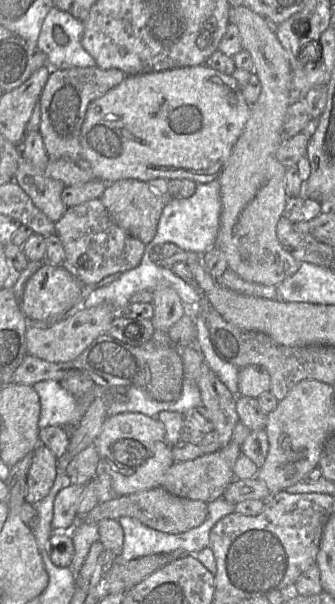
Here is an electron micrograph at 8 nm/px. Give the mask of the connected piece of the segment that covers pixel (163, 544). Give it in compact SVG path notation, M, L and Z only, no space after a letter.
M223 496L218 497L215 501L207 503L208 515L204 522L187 532L179 534L169 534L155 530L132 517L120 517L118 522L123 528L124 543L120 555L120 561L132 561L154 554L165 554L173 559L182 556L194 555L196 558L212 573L218 571L217 561L210 545L210 532L214 525L223 517L235 512L235 505L227 502Z

